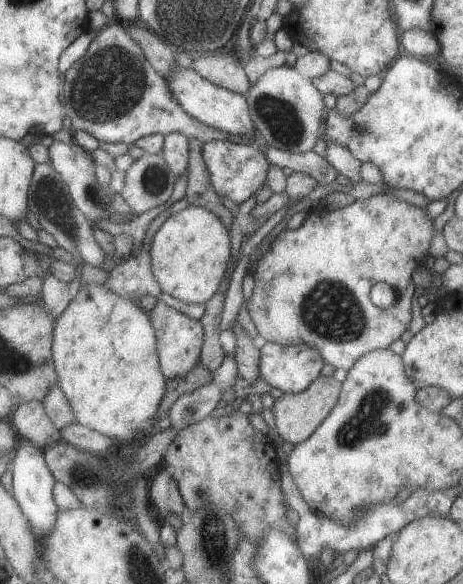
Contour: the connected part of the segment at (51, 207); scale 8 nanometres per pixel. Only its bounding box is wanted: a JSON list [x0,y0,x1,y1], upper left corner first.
[29,163,106,267]

